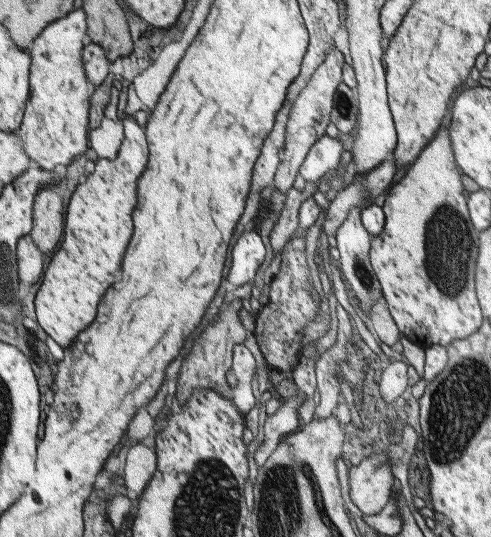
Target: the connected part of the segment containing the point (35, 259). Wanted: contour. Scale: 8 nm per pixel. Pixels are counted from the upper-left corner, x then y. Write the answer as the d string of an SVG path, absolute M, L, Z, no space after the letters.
M26 236L19 244L20 280L24 282L40 282L46 274L46 254L38 248L32 236Z

